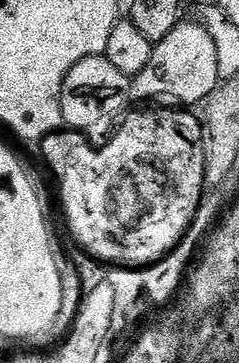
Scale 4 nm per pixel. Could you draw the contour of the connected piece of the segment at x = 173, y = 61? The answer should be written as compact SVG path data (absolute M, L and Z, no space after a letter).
M181 22L161 42L154 45L145 70L131 81L131 95L137 101L151 102L154 96L168 96L168 101L178 102L183 106L202 105L221 81L217 68L217 47L202 23L187 24Z

